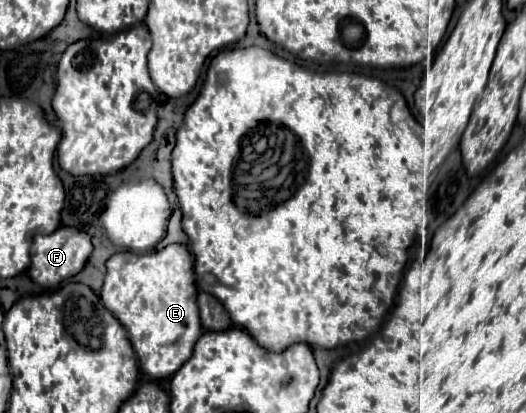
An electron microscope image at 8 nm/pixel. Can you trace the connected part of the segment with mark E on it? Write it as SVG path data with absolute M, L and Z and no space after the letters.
M168 244L162 250L134 254L134 252L118 252L106 262L106 276L100 298L104 306L120 320L126 328L132 348L138 354L142 370L152 380L162 380L172 376L190 356L194 342L202 334L202 322L198 322L198 304L196 304L196 274L194 274L194 256L190 254L186 244Z

